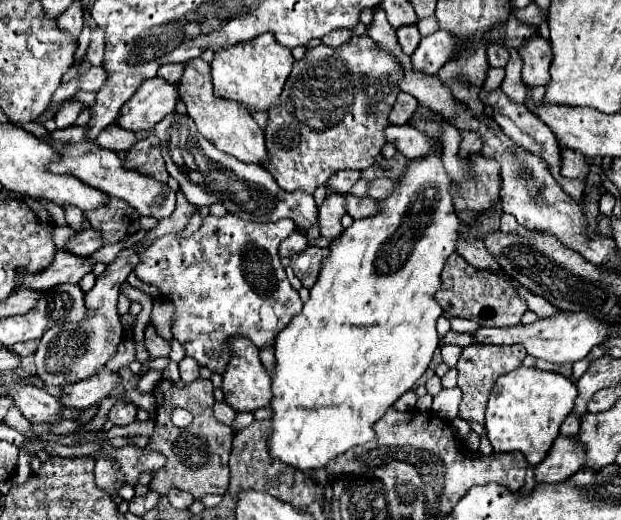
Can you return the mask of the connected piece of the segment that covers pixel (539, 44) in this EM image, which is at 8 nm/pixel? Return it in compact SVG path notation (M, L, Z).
M533 36L533 40L525 40L519 48L523 58L521 78L527 86L545 86L549 84L549 64L553 60L553 50L543 36Z

